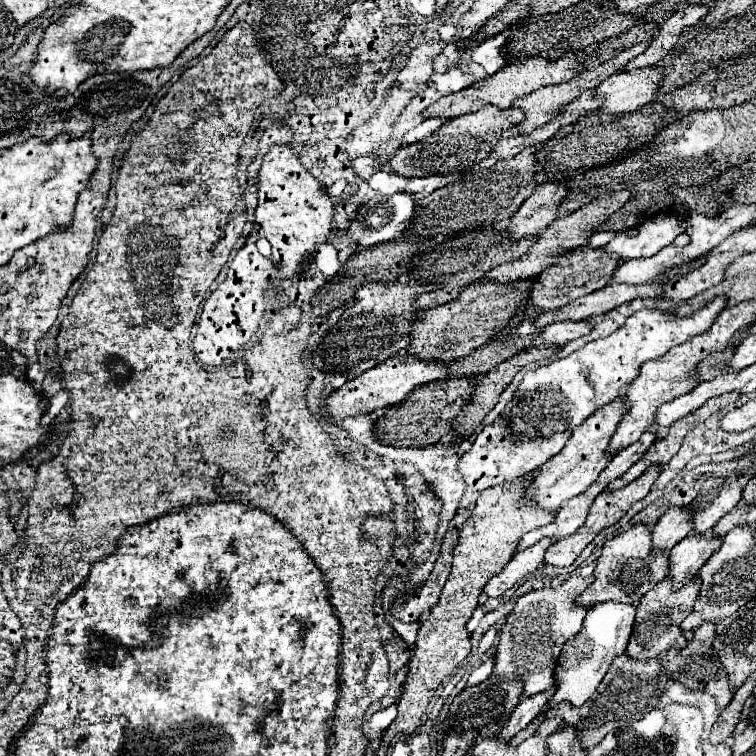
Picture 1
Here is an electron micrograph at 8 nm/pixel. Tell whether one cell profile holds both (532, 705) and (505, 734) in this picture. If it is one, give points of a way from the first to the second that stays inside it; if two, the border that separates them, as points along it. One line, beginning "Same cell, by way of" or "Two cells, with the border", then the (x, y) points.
Same cell, by way of (516, 717)

